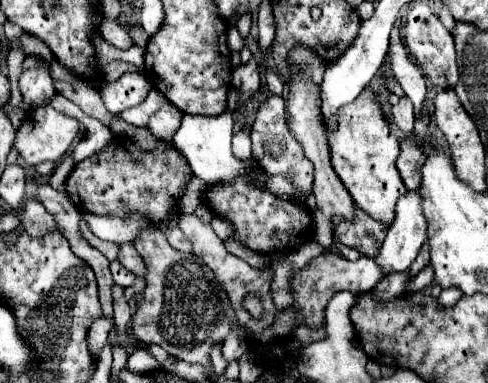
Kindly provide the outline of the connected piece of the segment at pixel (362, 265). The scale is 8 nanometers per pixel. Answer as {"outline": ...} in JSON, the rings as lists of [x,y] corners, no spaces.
{"outline":[[[334,253],[329,256],[321,254],[321,256],[313,258],[309,262],[309,266],[293,278],[293,292],[295,292],[293,308],[297,310],[297,324],[305,322],[311,328],[321,328],[323,326],[323,308],[327,306],[327,302],[331,300],[331,296],[335,292],[349,291],[353,294],[369,292],[381,280],[383,280],[383,270],[377,266],[375,258],[369,258],[369,256],[361,256],[355,262],[349,262]]]}

